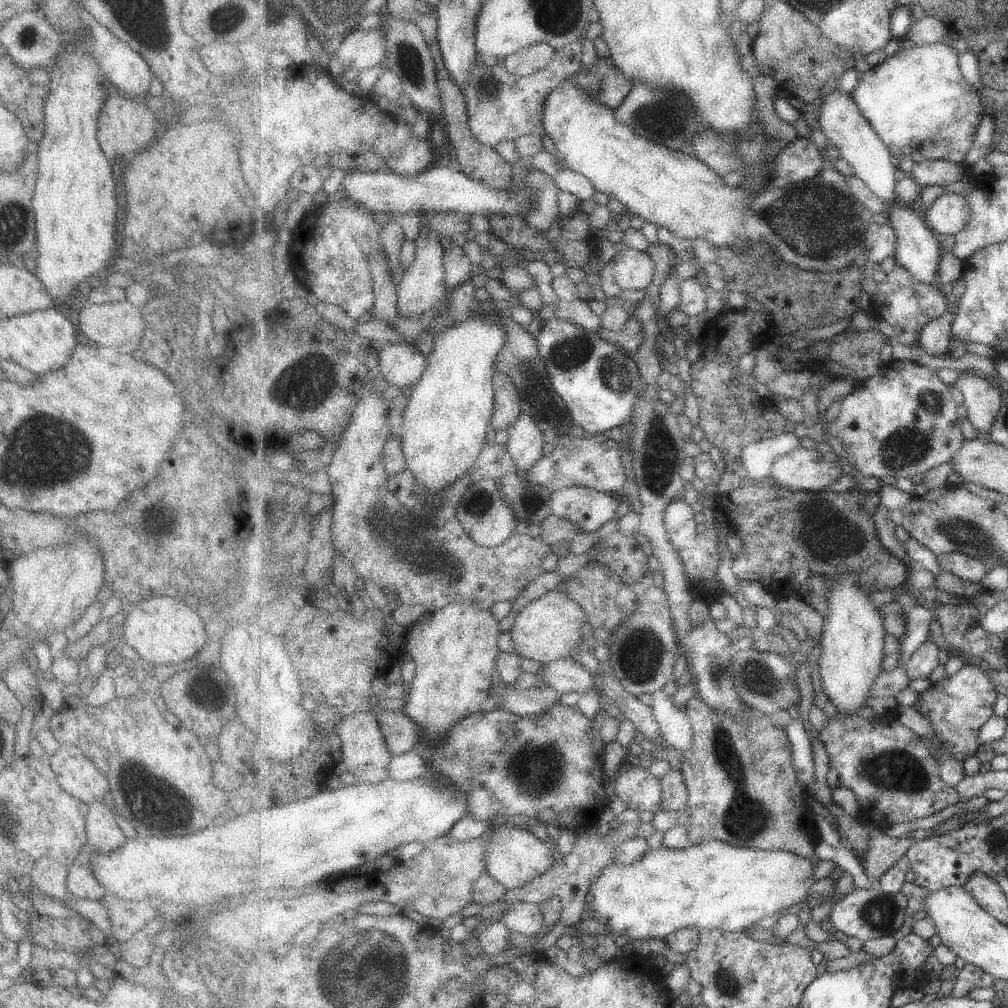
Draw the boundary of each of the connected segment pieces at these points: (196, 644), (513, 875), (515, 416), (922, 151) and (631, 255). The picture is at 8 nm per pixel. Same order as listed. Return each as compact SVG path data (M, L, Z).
M153 596L133 606L133 612L127 615L123 621L119 636L123 636L123 642L131 646L138 656L147 658L149 664L177 664L181 660L191 658L203 644L205 644L205 630L197 614L187 608L183 602L177 602L171 596Z
M504 823L493 825L493 830L489 833L492 834L492 845L486 854L488 872L507 889L519 889L534 878L547 873L557 862L558 857L568 855L572 851L576 838L574 831L561 829L560 836L556 840L555 854L551 853L550 848L547 848L547 842L539 840L534 835L532 828Z
M497 373L496 382L496 412L492 416L492 428L508 430L519 420L521 412L521 398L519 390L509 376Z
M944 41L901 48L896 55L888 56L881 64L858 74L857 86L849 93L893 156L897 159L899 156L912 156L915 164L927 159L963 163L965 153L975 144L975 132L985 114L976 88L965 80L961 72L960 50Z
M624 248L616 254L613 261L613 277L621 289L645 291L653 287L656 266L648 252Z

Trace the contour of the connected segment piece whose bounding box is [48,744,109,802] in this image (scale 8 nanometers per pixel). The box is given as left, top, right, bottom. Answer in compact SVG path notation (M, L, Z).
M73 744L59 745L56 752L48 755L48 758L59 786L73 798L91 802L101 800L107 794L107 780Z

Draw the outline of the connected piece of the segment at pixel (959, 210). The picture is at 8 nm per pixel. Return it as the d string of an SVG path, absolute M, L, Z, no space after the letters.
M944 193L928 209L926 223L938 235L963 230L971 218L971 206L967 197L959 194Z

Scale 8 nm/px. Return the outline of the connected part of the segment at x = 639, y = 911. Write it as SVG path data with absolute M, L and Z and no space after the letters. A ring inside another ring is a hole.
M717 839L705 842L696 841L696 843L689 849L669 849L661 846L658 850L650 850L643 858L635 860L625 865L619 863L617 860L610 864L602 872L600 877L593 883L592 892L590 893L589 902L590 909L596 914L597 920L602 922L607 930L613 932L614 936L624 936L628 940L641 939L645 940L647 938L660 938L665 940L670 934L676 933L678 930L684 928L694 928L694 929L719 929L730 933L740 933L741 931L746 931L751 928L753 924L760 923L763 918L767 916L773 916L773 914L779 914L787 908L793 908L795 904L799 902L804 902L807 896L812 893L813 885L817 882L815 881L815 866L816 864L807 857L803 855L798 855L797 853L792 853L784 850L777 849L757 849L752 847L738 847L725 841L718 841Z

